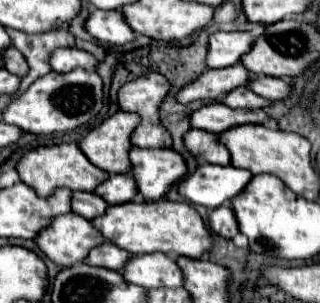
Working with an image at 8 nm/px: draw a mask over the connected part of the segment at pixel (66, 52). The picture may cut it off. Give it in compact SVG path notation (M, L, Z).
M56 49L50 57L50 65L54 71L58 73L68 73L76 67L82 69L94 69L98 67L98 59L92 53L86 53L82 49Z

